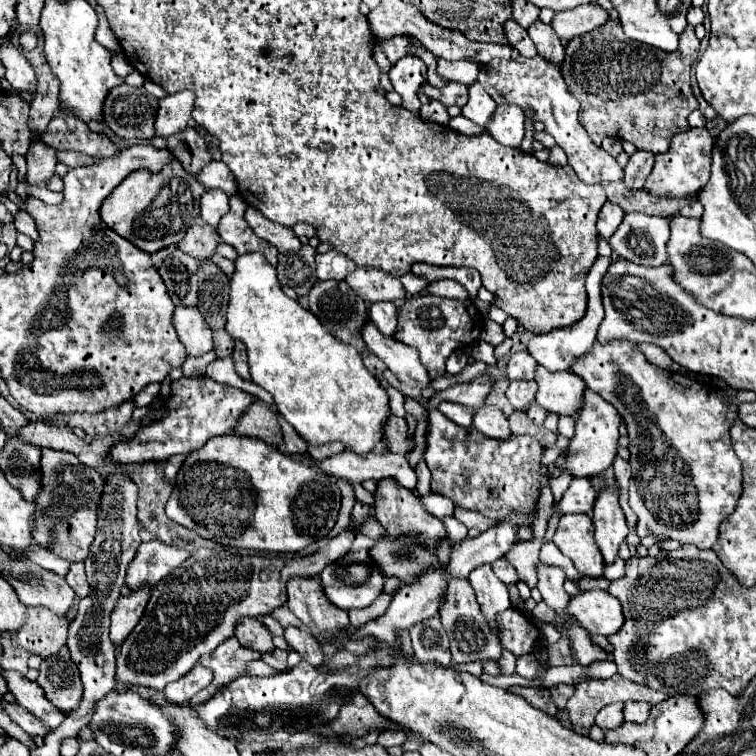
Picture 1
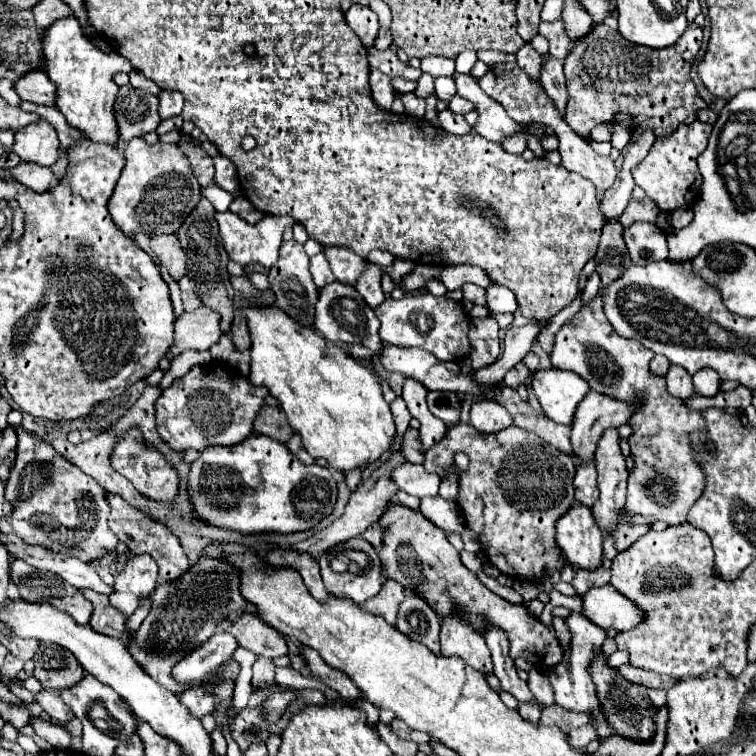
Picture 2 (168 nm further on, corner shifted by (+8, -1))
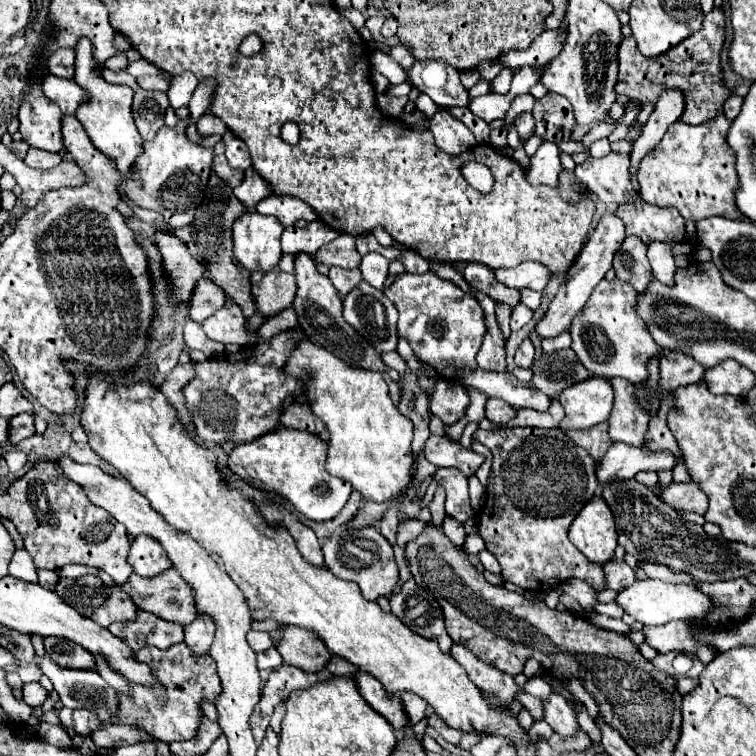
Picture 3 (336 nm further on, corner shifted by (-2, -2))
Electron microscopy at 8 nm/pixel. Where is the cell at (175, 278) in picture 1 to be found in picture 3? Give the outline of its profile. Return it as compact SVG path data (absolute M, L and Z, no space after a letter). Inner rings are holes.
M201 277L193 296L191 296L189 306L189 316L195 322L203 322L209 318L213 312L216 312L225 304L225 294L221 288L211 284L205 277Z

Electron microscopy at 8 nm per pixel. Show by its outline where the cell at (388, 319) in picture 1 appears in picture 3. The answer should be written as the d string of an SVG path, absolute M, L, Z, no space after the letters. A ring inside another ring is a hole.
M371 252L371 254L365 254L363 260L361 260L361 274L363 274L363 280L367 284L371 284L373 288L385 292L385 280L389 276L389 260L383 256L383 254L377 254L377 252Z

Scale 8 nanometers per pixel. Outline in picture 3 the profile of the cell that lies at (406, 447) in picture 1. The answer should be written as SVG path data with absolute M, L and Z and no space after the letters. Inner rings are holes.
M429 436L425 442L425 458L435 466L459 468L463 476L475 474L475 470L483 464L483 456L473 450L465 450L459 442L453 442L447 436Z

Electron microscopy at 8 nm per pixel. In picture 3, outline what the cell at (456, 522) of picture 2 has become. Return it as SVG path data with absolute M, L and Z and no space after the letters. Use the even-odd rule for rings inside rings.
M445 516L445 520L443 520L443 532L445 532L445 536L447 536L455 546L463 546L467 532L465 532L465 528L463 528L461 522L453 520L451 516Z

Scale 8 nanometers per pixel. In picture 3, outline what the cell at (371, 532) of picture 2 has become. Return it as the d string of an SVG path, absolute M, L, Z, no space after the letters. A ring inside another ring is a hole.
M399 520L399 528L397 528L397 544L405 546L407 540L413 540L419 536L419 532L423 530L425 522L421 520Z

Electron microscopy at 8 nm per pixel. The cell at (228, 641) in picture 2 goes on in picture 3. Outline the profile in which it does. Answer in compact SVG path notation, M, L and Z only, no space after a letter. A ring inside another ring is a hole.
M195 618L185 628L185 646L191 650L191 656L207 656L215 638L215 624L209 618Z

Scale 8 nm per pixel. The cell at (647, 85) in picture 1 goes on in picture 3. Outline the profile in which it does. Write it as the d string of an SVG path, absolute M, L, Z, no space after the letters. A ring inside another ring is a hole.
M711 10L705 14L703 26L693 36L685 38L679 46L671 48L663 56L657 58L645 58L635 38L623 38L619 42L617 62L619 62L619 74L615 84L617 96L627 96L629 100L637 100L639 104L651 104L655 106L661 92L667 88L679 88L685 96L685 112L679 118L685 124L703 124L723 112L723 102L729 98L729 90L725 88L721 80L721 68L719 68L719 54L725 40L725 16L723 10Z

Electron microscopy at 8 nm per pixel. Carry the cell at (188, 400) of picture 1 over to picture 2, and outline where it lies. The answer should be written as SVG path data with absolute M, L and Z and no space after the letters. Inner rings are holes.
M225 361L195 365L187 375L175 379L169 389L157 399L157 429L163 441L177 449L207 449L215 445L235 445L253 433L253 421L263 407L269 391L261 385L251 385L247 377L233 375Z

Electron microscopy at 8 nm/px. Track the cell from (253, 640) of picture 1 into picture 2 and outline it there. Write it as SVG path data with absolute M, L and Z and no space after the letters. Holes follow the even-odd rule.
M245 613L239 621L233 621L227 631L235 635L241 647L253 651L255 655L263 655L269 659L289 655L287 639L273 627L261 623L261 619L251 613Z

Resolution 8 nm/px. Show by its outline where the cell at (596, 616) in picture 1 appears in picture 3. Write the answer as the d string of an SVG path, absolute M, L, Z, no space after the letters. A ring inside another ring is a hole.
M635 580L629 588L623 588L615 602L623 608L625 614L633 616L645 626L663 626L671 620L699 620L703 612L711 608L711 600L699 592L695 586L687 584L663 584L661 580Z

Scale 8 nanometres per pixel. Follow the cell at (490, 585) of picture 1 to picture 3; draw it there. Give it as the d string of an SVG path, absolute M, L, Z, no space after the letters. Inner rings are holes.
M551 692L547 700L543 700L543 720L563 736L573 736L573 732L579 728L573 708L567 706L567 700L563 700L555 692Z

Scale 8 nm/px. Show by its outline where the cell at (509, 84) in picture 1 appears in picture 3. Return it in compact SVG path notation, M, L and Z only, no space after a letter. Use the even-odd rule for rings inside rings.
M607 154L603 158L593 158L589 156L583 164L575 166L575 176L593 192L597 194L599 200L607 202L607 204L625 204L631 200L637 200L639 194L633 190L631 184L631 176L629 176L629 156L623 154Z

